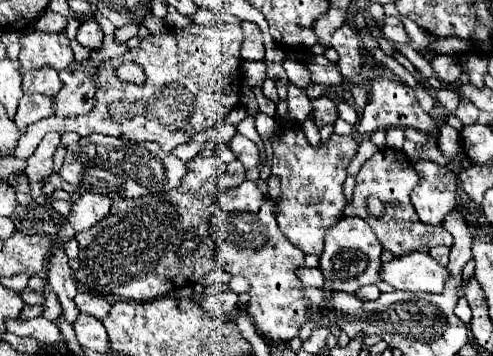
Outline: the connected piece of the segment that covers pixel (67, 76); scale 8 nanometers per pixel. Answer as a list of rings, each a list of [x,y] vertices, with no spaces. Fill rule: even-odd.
[[[88,58],[86,62],[76,62],[74,66],[60,72],[62,90],[54,96],[54,116],[70,118],[88,114],[92,110],[92,98],[96,90],[92,86],[92,78],[100,66],[102,64],[96,64]]]

